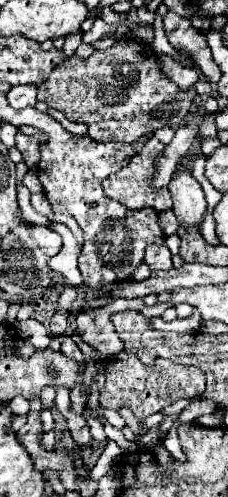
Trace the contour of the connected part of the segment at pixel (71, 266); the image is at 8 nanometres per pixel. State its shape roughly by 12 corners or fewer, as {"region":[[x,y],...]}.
{"region":[[51,222],[61,234],[63,250],[51,258],[51,268],[81,286],[77,278],[79,244],[65,224]]}

